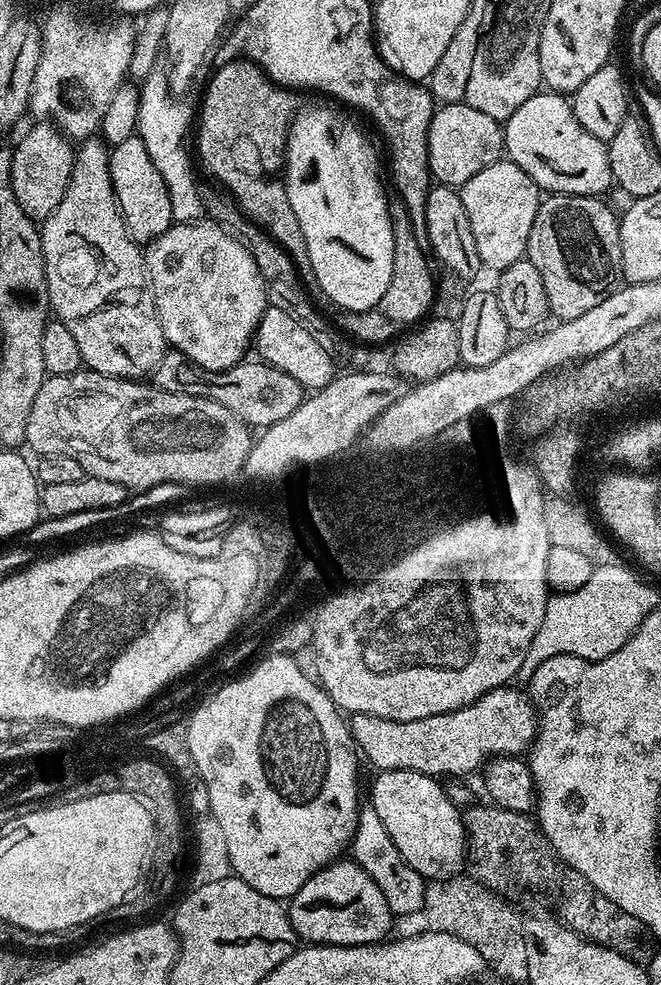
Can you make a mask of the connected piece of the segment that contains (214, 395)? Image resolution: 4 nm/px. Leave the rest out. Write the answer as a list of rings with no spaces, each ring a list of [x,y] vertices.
[[[172,348],[165,351],[163,360],[154,373],[154,382],[158,388],[168,393],[210,397],[238,414],[249,426],[265,428],[292,414],[304,399],[304,389],[296,379],[284,371],[261,360],[253,361],[243,360],[224,371],[208,371]]]

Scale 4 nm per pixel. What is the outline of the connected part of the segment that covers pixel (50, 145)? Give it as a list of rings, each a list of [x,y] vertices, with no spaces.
[[[36,122],[11,151],[14,195],[30,219],[42,222],[54,211],[58,202],[62,202],[62,194],[66,194],[72,169],[73,145],[69,137],[65,136],[55,124]]]

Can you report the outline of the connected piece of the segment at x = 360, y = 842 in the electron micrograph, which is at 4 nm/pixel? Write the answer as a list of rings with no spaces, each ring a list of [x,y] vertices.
[[[364,806],[360,809],[360,821],[356,824],[356,834],[352,837],[350,845],[351,859],[356,861],[358,866],[362,866],[374,878],[378,890],[382,890],[383,897],[390,906],[390,910],[397,916],[412,916],[421,911],[424,906],[424,885],[425,877],[414,870],[402,858],[398,846],[394,846],[394,838],[386,834],[386,826],[382,826],[382,818],[378,818],[378,810],[371,806]]]

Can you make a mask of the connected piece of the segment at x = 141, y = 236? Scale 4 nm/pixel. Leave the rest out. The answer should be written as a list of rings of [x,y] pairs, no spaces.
[[[139,135],[126,138],[126,142],[111,149],[110,178],[116,191],[116,200],[120,203],[120,213],[124,216],[124,225],[137,244],[148,244],[173,225],[170,194],[166,190],[166,182],[162,182],[158,166],[150,162],[150,154],[146,154],[146,146]]]

